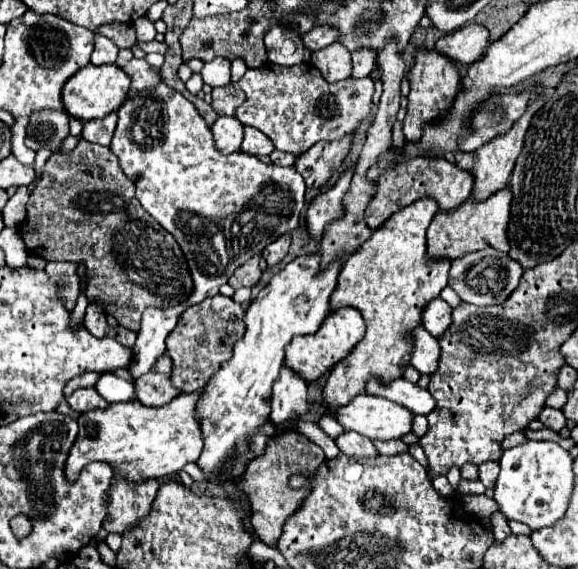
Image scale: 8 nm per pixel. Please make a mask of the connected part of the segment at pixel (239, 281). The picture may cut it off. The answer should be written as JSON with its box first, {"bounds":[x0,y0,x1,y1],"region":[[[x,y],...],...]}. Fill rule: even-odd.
{"bounds":[229,255,261,289],"region":[[[255,255],[253,259],[249,259],[247,263],[243,263],[239,267],[239,271],[233,273],[233,277],[229,279],[229,285],[239,289],[239,287],[253,287],[257,285],[261,279],[261,269],[259,269],[259,255]]]}

